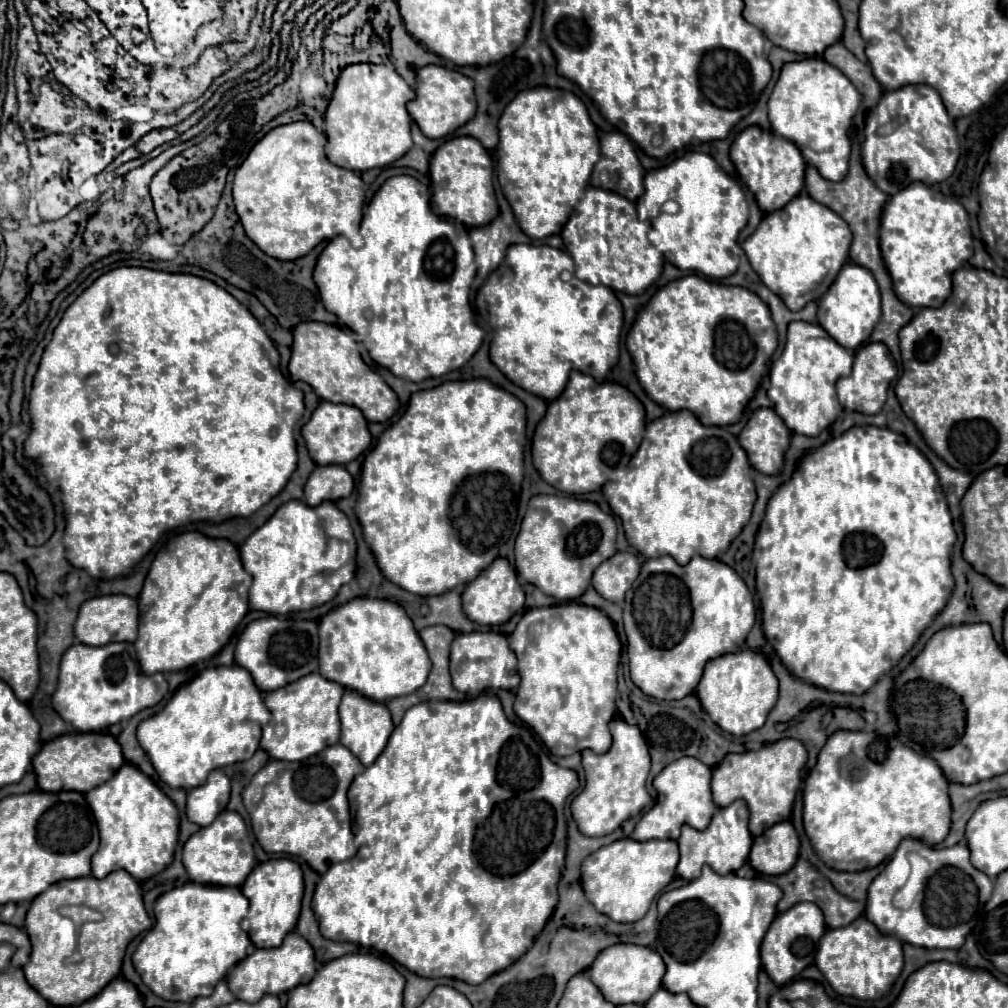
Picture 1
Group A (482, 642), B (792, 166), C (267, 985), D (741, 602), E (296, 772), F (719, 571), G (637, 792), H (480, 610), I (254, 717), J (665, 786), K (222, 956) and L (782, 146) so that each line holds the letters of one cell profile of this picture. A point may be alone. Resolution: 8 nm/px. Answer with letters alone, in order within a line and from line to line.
A
B L
C
D F
E
G
H
I
J
K

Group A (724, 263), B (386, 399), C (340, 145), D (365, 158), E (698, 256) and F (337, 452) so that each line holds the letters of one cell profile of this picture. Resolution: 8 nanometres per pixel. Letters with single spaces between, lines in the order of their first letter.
A E
B
C D
F

